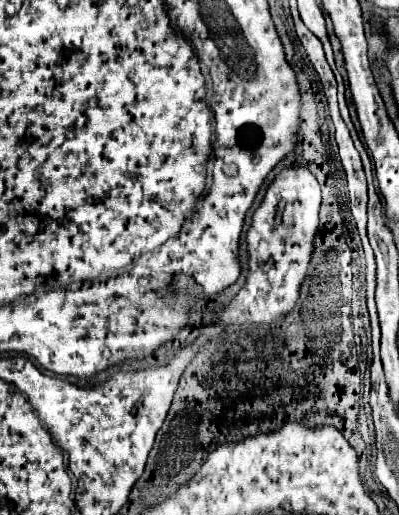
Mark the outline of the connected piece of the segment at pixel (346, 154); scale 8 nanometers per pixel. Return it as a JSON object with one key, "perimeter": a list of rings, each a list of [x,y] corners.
{"perimeter":[[[343,124],[335,126],[335,140],[339,146],[339,158],[345,168],[345,176],[347,176],[349,198],[351,198],[349,208],[351,208],[353,218],[357,222],[359,234],[361,234],[363,242],[367,244],[367,230],[365,230],[365,224],[367,224],[367,182],[365,182],[361,158],[359,158],[357,148],[353,146],[353,140],[349,136],[347,126],[343,126]]]}

